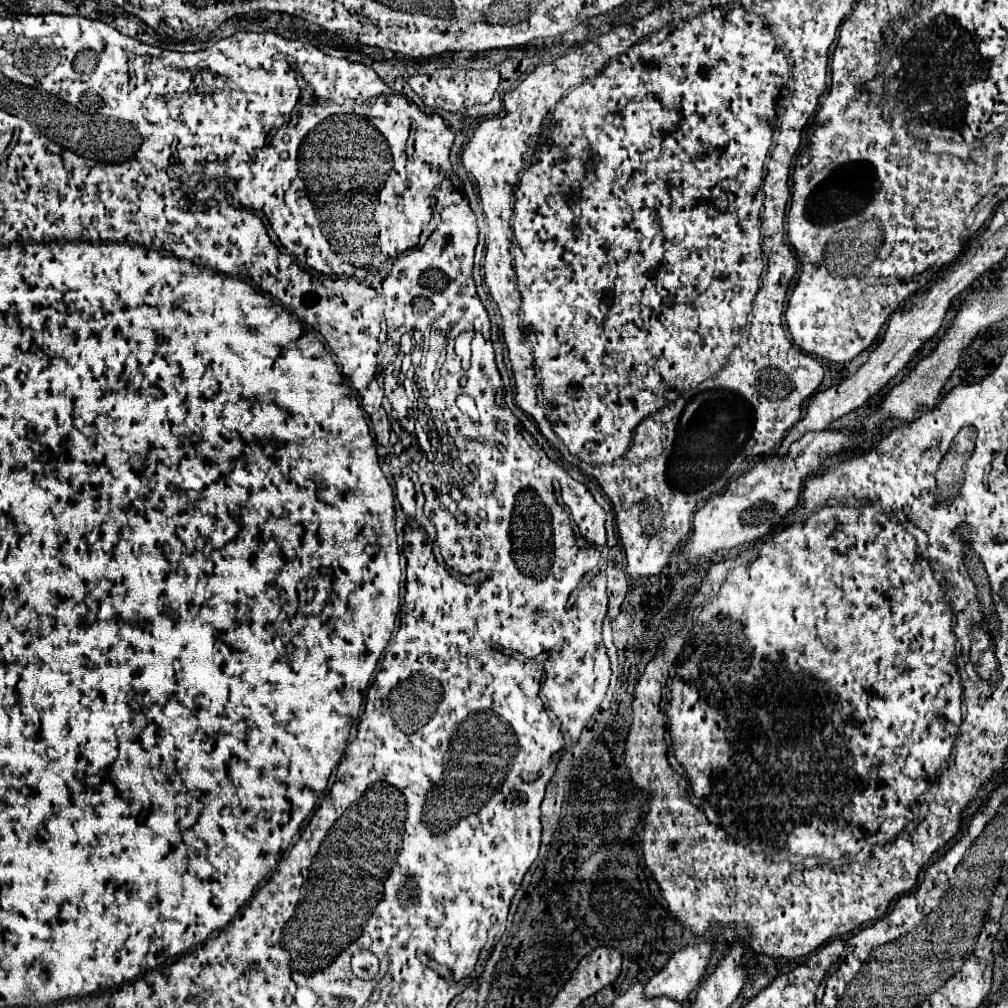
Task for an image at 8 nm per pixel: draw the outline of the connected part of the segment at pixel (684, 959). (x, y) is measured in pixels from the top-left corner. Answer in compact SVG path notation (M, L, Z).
M710 942L680 948L668 964L646 982L646 996L670 996L680 1002L686 1000L704 976L712 952L714 946Z

